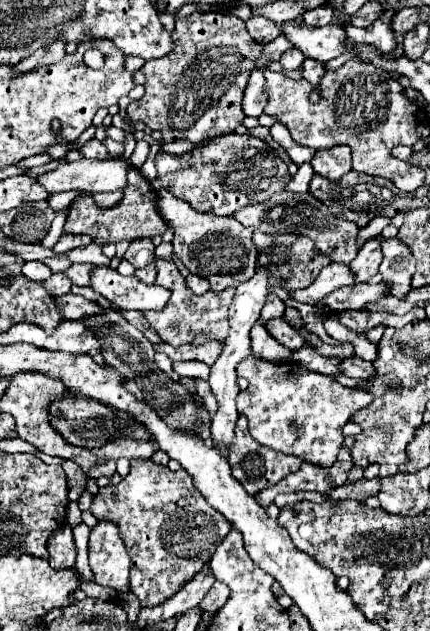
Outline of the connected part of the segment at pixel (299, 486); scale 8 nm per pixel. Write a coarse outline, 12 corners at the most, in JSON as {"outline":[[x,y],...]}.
{"outline":[[345,447],[329,471],[303,463],[297,473],[261,491],[267,509],[275,495],[317,491],[327,495],[347,481],[353,459]]}

